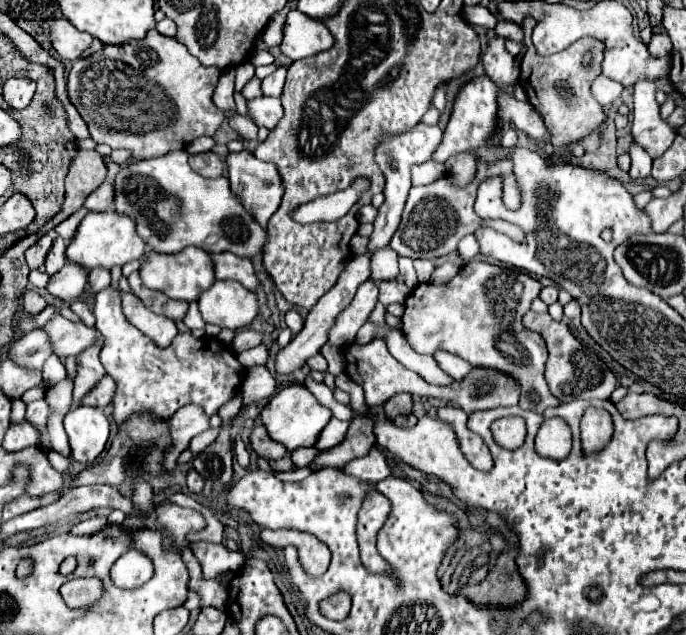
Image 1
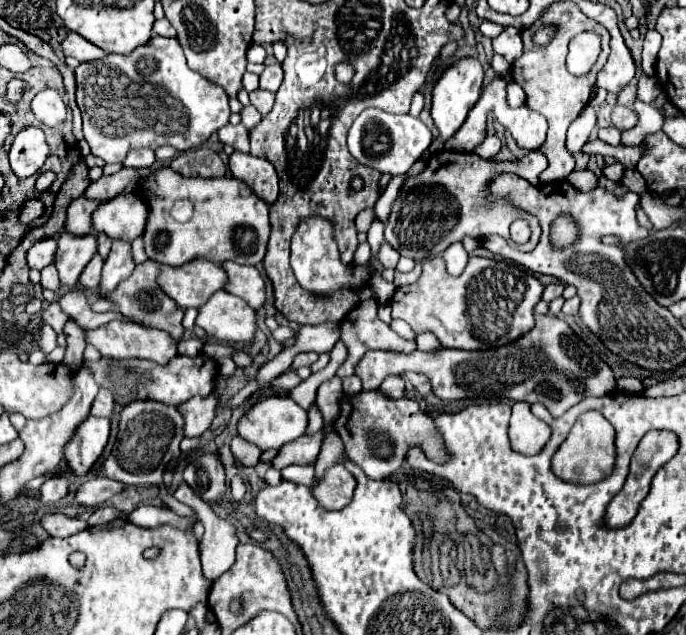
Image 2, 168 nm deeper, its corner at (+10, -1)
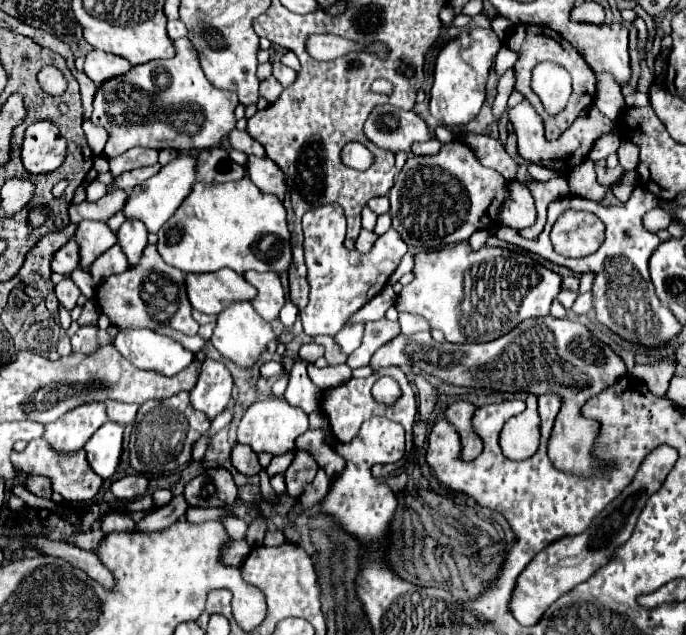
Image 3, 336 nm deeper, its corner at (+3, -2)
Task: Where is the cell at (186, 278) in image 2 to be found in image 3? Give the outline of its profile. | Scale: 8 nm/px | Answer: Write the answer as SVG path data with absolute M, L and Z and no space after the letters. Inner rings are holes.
M217 270L211 274L185 274L189 302L203 314L219 314L231 300L251 300L255 288L233 270Z

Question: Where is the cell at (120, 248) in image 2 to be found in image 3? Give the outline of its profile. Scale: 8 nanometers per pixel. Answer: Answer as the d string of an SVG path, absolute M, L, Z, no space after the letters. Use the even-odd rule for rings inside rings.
M123 222L123 226L117 232L117 238L119 238L121 250L127 256L129 268L135 268L147 246L147 230L143 222Z

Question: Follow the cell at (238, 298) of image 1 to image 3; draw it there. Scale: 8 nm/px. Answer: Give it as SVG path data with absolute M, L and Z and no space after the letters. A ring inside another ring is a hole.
M231 302L217 316L217 326L213 330L211 342L223 356L227 356L235 364L247 368L247 366L253 366L253 362L259 358L259 354L267 348L267 344L273 338L275 338L275 334L269 326L269 322L265 322L249 302Z

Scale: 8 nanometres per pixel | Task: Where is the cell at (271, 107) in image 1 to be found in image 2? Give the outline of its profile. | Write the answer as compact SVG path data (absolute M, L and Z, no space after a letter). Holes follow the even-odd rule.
M256 89L250 93L250 101L262 115L268 115L270 109L274 107L274 93L268 93L264 89Z

